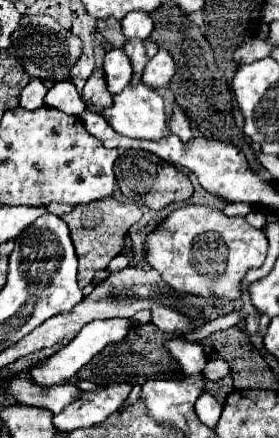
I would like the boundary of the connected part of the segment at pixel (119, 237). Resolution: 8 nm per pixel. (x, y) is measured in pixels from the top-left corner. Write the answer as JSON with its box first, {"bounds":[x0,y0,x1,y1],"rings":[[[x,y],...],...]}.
{"bounds":[63,196,141,288],"rings":[[[109,196],[107,200],[75,206],[71,214],[63,216],[63,220],[71,230],[71,240],[79,258],[79,288],[85,288],[93,280],[95,272],[105,270],[109,260],[113,260],[123,250],[127,230],[141,220],[141,208],[137,204],[123,204]]]}

